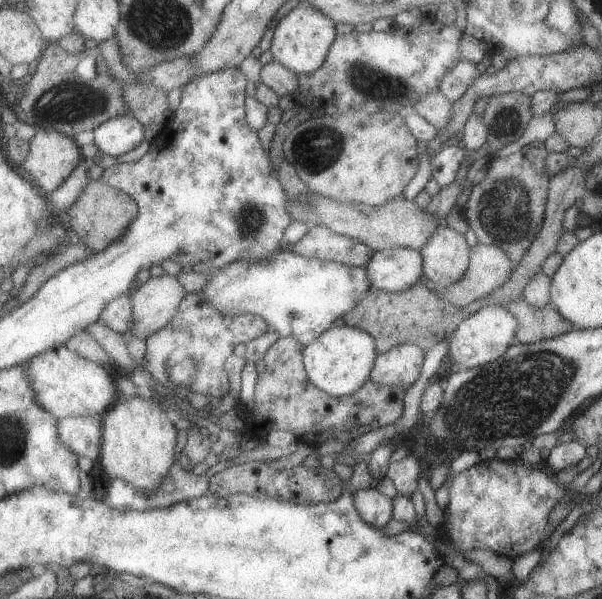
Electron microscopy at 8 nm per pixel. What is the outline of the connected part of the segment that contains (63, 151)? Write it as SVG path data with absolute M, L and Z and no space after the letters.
M40 129L39 133L30 141L30 154L22 165L22 172L35 181L47 195L58 190L72 176L72 173L80 167L85 159L81 148L71 136L58 131Z

